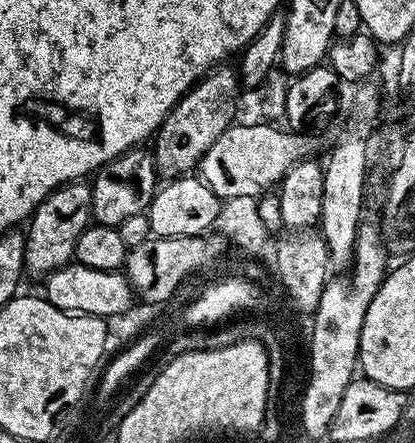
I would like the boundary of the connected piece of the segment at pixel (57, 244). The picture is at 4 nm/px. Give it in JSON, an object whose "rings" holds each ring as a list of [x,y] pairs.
{"rings":[[[72,182],[62,184],[60,188],[54,188],[35,208],[25,228],[23,267],[26,275],[46,278],[57,269],[72,263],[75,260],[77,238],[81,238],[81,234],[87,229],[88,224],[92,223],[92,220],[90,183]]]}

